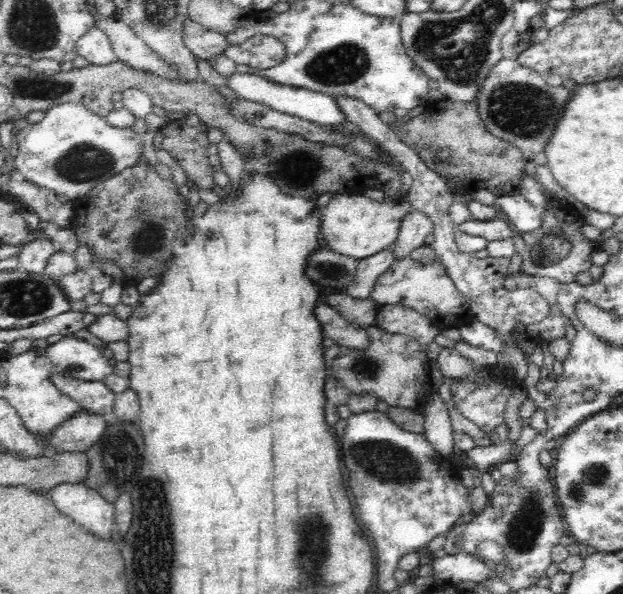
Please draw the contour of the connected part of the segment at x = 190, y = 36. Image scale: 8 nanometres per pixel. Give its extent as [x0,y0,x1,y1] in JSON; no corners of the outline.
[184,20,228,60]

